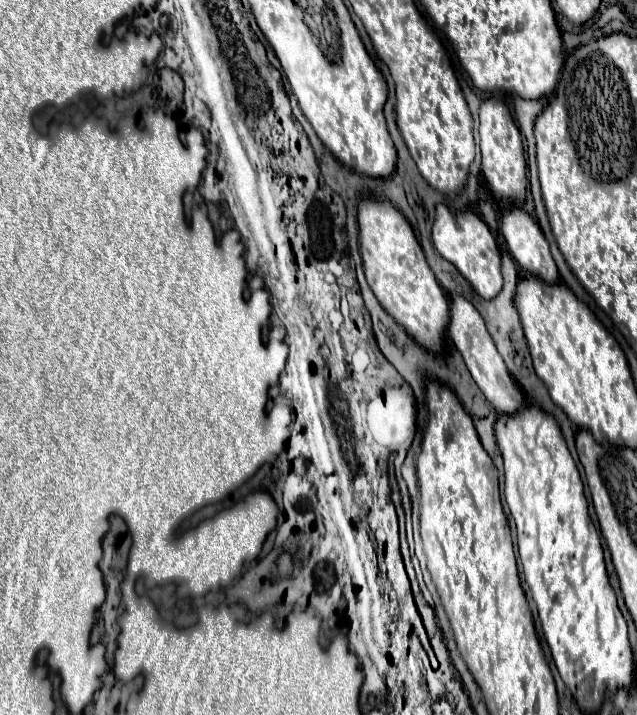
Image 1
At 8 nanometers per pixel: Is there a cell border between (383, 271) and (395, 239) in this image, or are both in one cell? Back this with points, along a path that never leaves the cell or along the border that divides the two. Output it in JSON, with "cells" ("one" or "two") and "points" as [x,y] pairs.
{"cells":"one","points":[[385,250]]}

